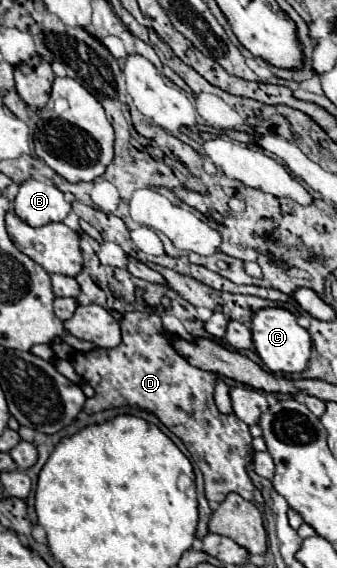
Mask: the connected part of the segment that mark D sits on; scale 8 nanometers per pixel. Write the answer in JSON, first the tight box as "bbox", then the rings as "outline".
{"bbox":[71,312,255,502],"outline":[[[125,312],[119,320],[123,340],[117,348],[111,348],[111,350],[97,348],[97,350],[89,350],[89,352],[73,352],[71,354],[75,372],[95,390],[95,396],[85,400],[83,412],[93,414],[99,410],[119,408],[125,404],[149,410],[177,438],[181,438],[181,442],[187,446],[187,450],[191,452],[195,462],[201,462],[197,466],[205,476],[205,496],[209,502],[223,502],[227,498],[227,494],[231,494],[231,492],[241,494],[245,500],[253,500],[255,486],[251,484],[251,478],[245,472],[245,464],[249,462],[249,456],[251,456],[251,434],[249,434],[247,424],[241,424],[241,420],[237,420],[237,416],[233,416],[233,414],[219,412],[219,408],[213,402],[213,388],[217,382],[217,374],[199,370],[199,368],[191,366],[185,358],[181,358],[173,350],[165,328],[157,326],[157,322],[161,322],[161,320],[155,314]]]}

